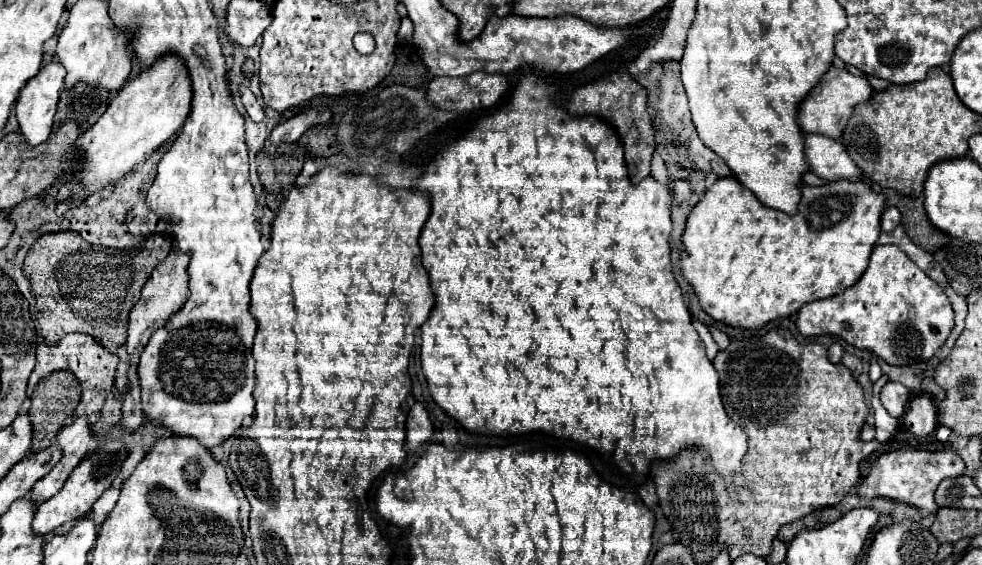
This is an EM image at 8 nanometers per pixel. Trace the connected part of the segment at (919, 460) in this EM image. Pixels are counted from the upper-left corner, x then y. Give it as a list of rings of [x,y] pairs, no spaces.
[[[946,447],[942,451],[920,451],[920,449],[898,449],[880,455],[874,463],[870,475],[864,479],[858,495],[864,497],[890,497],[918,507],[922,513],[934,513],[938,507],[934,503],[934,491],[938,483],[946,477],[958,477],[964,471],[964,461],[956,455],[956,449]]]

